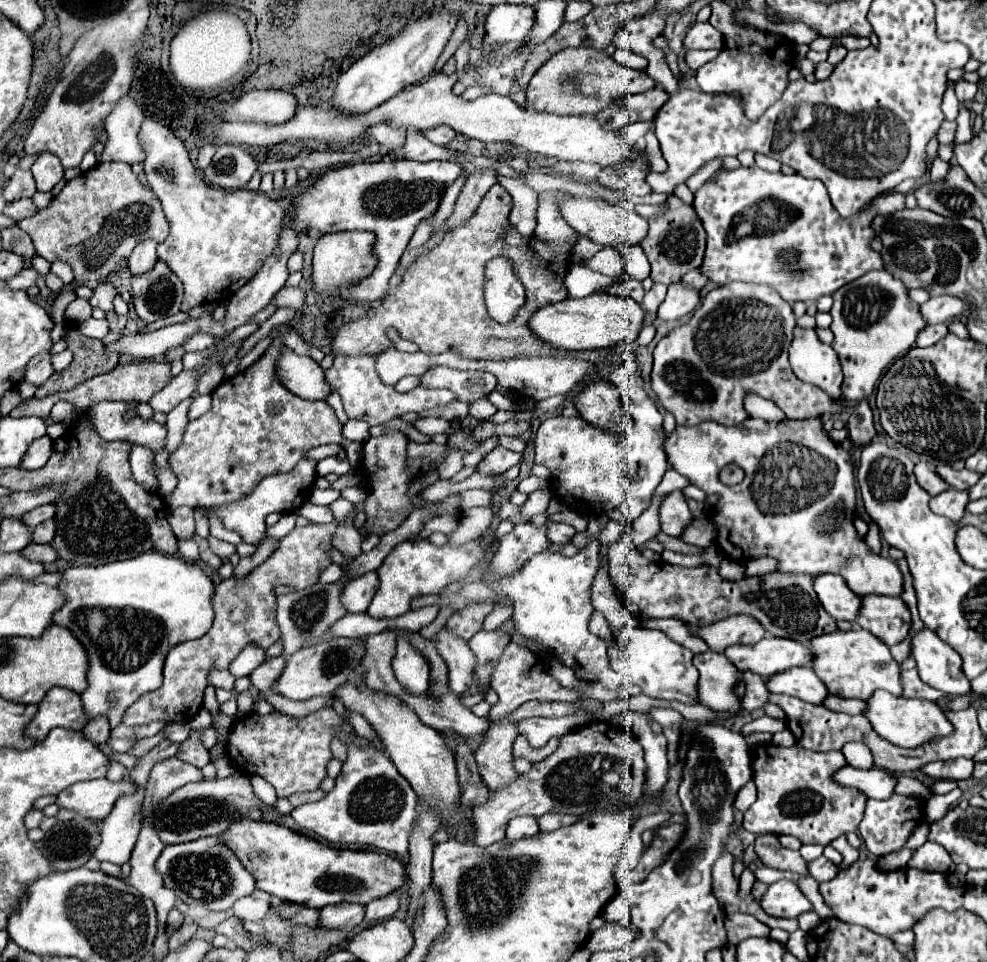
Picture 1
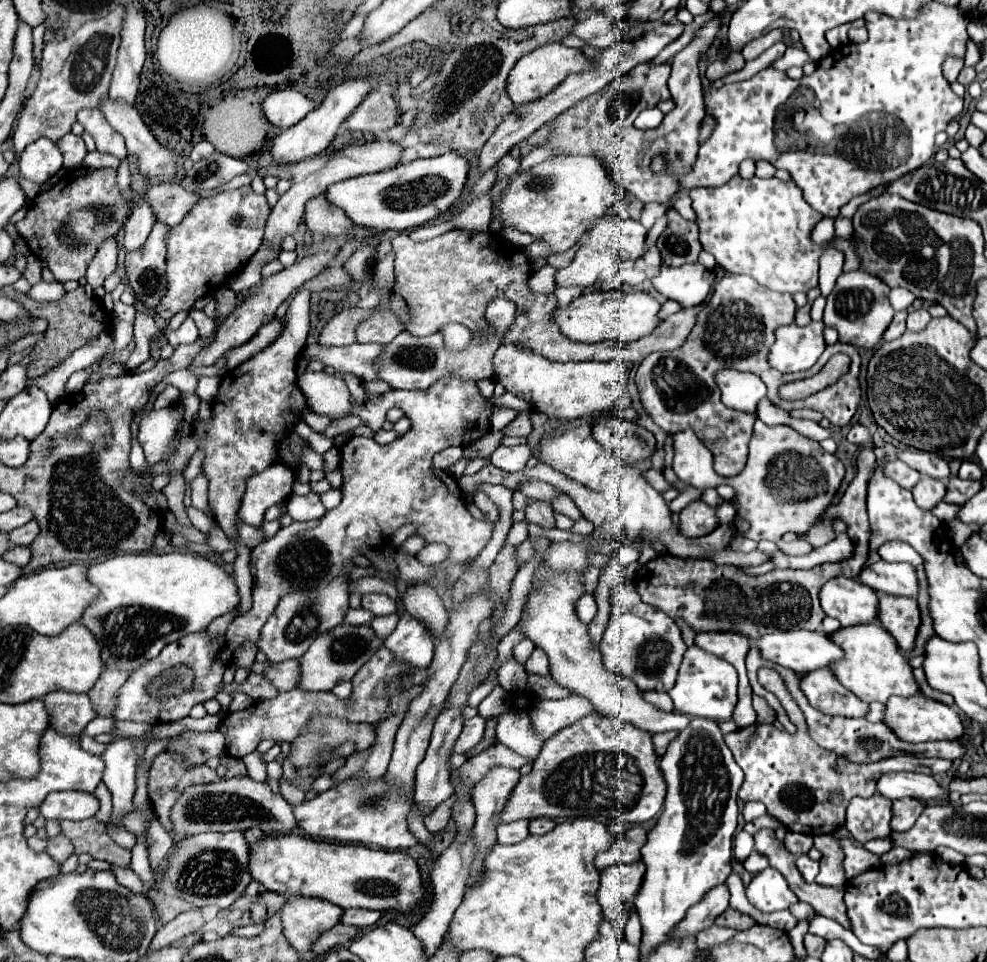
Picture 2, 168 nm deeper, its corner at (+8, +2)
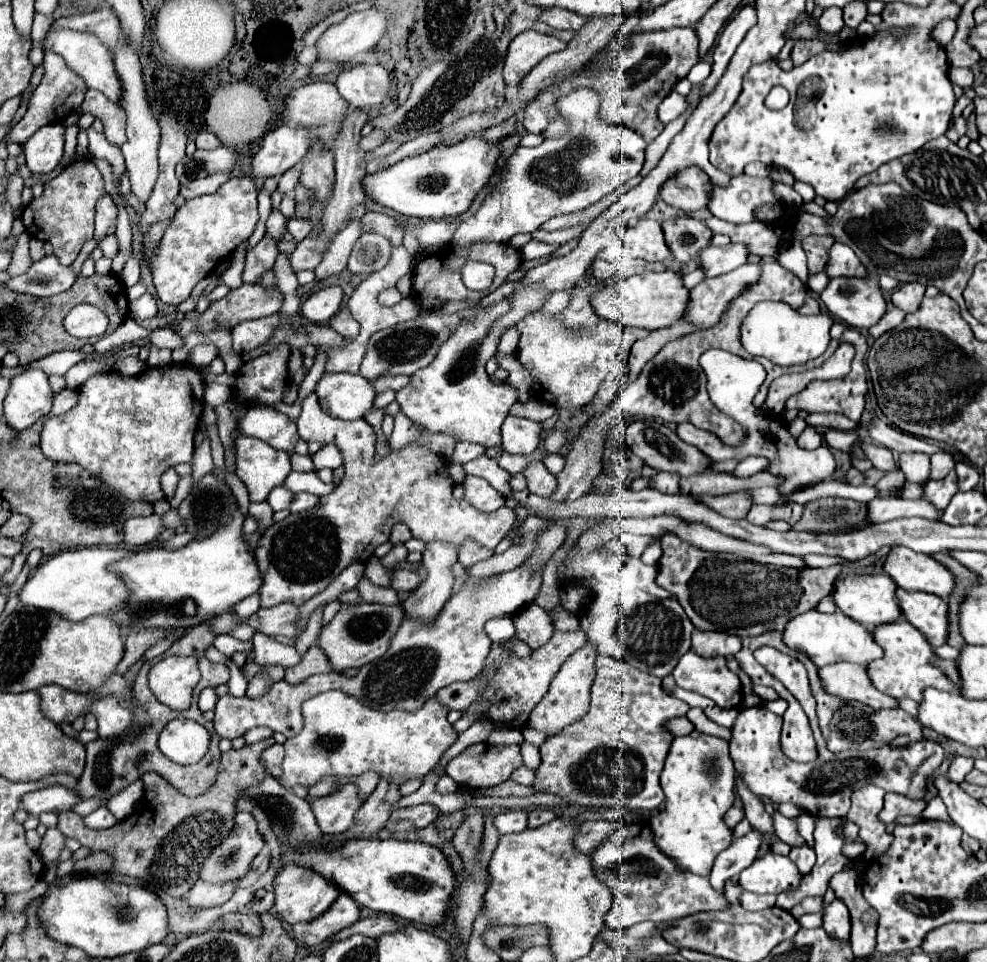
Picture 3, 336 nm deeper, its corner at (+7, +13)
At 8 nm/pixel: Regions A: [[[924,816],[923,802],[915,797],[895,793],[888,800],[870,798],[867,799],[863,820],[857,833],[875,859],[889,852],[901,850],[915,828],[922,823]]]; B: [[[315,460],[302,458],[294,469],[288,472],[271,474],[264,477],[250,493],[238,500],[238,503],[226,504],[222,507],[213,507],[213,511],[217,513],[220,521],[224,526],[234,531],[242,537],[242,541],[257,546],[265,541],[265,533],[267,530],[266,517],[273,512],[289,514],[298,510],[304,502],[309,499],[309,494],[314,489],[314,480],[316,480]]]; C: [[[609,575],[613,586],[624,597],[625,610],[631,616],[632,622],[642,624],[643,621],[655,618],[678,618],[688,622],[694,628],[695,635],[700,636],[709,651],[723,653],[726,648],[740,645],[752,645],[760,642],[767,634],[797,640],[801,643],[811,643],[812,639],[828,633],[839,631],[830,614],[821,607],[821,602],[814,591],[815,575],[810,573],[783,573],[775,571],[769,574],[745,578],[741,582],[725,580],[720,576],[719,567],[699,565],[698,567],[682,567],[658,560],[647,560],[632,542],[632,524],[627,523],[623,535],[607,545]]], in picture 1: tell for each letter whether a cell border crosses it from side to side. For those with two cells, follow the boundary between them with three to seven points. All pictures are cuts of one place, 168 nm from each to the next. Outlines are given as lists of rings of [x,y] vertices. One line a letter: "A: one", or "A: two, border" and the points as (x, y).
A: one
B: one
C: two, border (694, 628), (716, 622), (729, 615), (743, 614), (755, 619), (767, 633)

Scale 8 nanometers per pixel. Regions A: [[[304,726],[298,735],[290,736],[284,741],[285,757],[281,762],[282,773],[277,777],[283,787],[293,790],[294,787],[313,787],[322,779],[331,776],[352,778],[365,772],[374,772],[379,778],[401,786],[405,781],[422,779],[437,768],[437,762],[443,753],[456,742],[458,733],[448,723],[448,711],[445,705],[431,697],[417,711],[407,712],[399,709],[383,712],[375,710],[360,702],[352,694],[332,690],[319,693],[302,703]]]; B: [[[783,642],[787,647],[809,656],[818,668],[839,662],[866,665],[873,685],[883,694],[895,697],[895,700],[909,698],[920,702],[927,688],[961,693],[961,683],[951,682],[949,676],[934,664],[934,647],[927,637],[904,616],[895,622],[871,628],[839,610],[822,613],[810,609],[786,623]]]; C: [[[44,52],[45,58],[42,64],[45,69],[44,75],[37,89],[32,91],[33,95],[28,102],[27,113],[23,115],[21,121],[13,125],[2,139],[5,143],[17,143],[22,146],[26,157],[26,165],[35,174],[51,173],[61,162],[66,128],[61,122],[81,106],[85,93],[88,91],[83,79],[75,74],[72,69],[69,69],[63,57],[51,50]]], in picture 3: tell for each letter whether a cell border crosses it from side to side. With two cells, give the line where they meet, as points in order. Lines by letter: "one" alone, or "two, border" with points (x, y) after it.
A: one
B: two, border (873, 628), (872, 637), (882, 648), (883, 654), (871, 661), (867, 666)
C: two, border (60, 122), (44, 124), (22, 146)

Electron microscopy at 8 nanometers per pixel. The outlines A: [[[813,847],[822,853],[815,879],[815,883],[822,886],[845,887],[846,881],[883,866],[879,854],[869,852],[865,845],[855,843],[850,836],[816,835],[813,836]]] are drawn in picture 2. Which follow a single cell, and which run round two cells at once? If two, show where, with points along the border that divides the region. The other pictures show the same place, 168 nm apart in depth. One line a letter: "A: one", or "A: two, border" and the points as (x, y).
A: two, border (831, 834), (842, 848), (844, 855), (842, 865), (847, 880)

